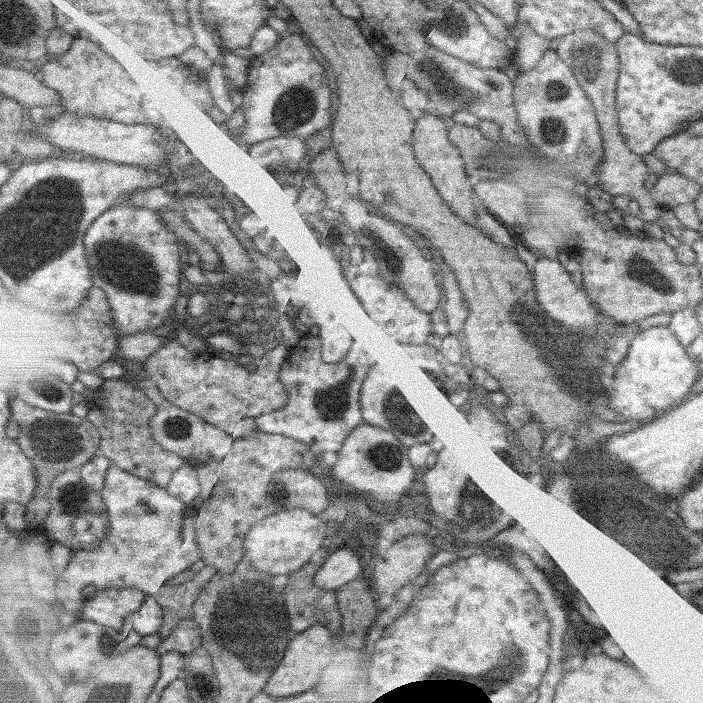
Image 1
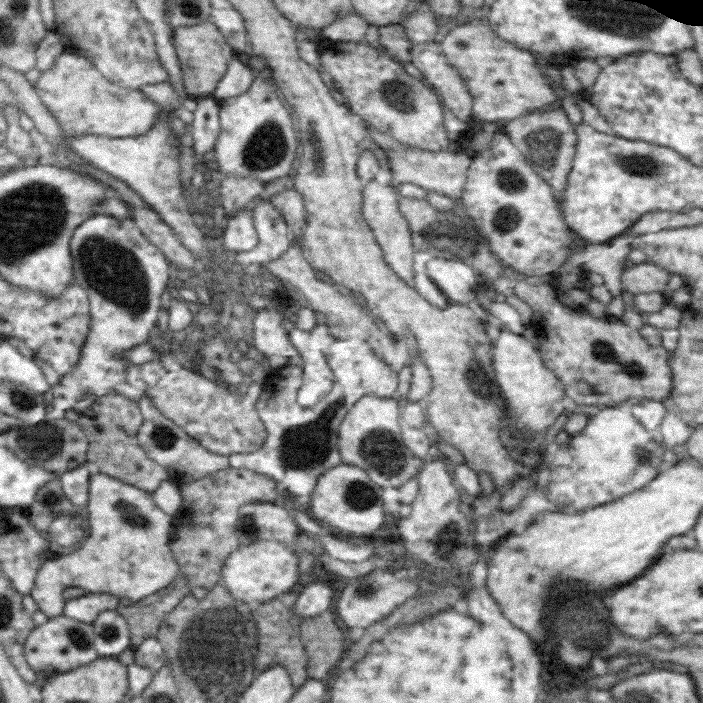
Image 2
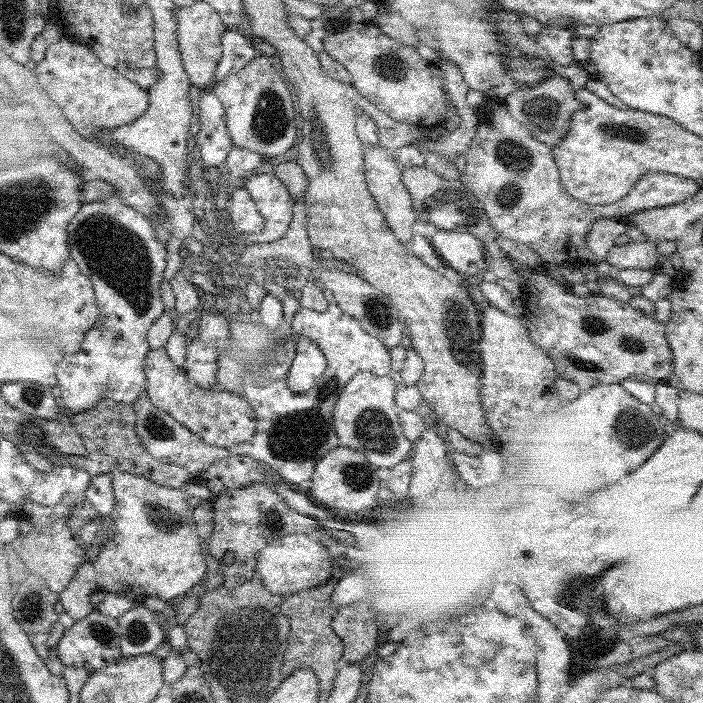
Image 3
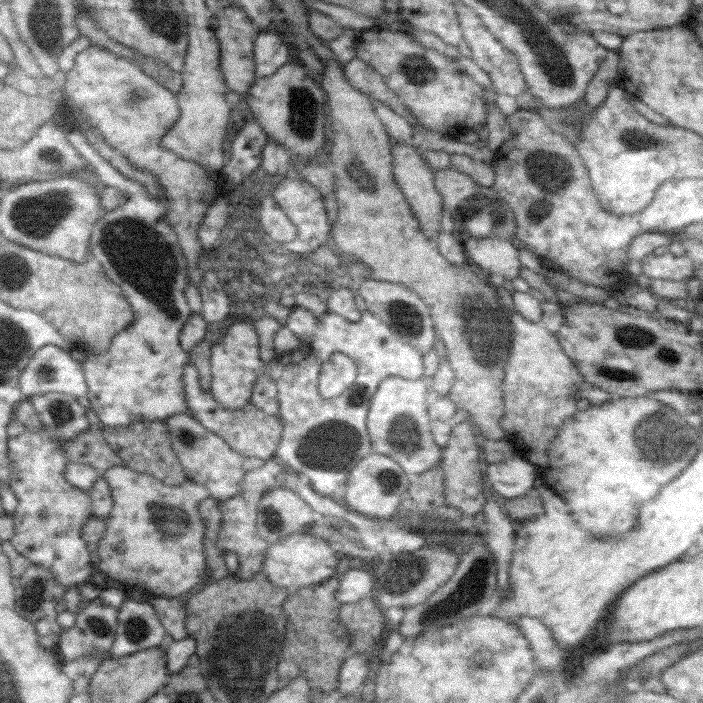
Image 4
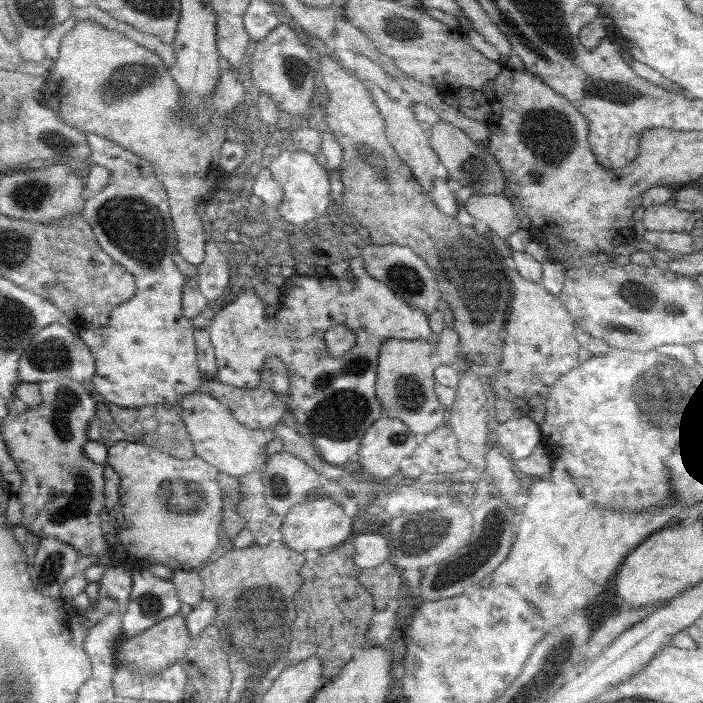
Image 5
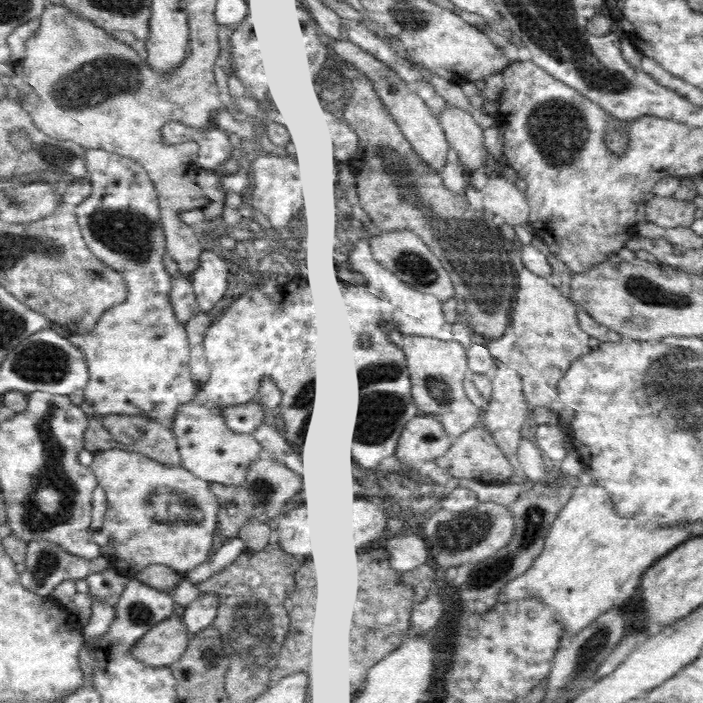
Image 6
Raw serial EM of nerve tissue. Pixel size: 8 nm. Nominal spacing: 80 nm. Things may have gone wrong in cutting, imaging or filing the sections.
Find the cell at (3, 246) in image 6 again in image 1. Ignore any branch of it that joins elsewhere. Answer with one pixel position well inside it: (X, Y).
(85, 339)

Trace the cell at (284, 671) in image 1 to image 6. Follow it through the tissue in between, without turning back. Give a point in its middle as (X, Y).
(283, 702)

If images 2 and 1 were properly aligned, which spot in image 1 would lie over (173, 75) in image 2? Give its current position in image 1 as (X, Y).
(198, 39)

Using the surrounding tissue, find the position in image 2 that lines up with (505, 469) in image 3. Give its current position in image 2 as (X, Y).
(510, 491)

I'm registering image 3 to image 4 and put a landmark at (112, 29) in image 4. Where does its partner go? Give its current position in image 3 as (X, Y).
(80, 23)

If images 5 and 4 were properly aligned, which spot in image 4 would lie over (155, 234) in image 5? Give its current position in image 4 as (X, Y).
(156, 259)

